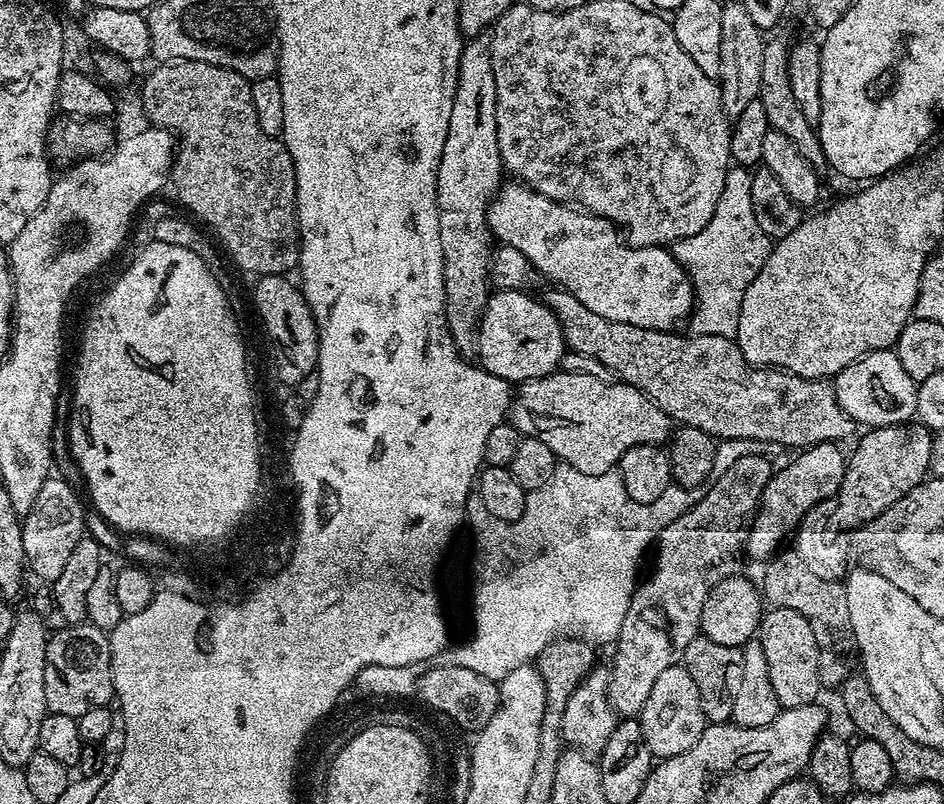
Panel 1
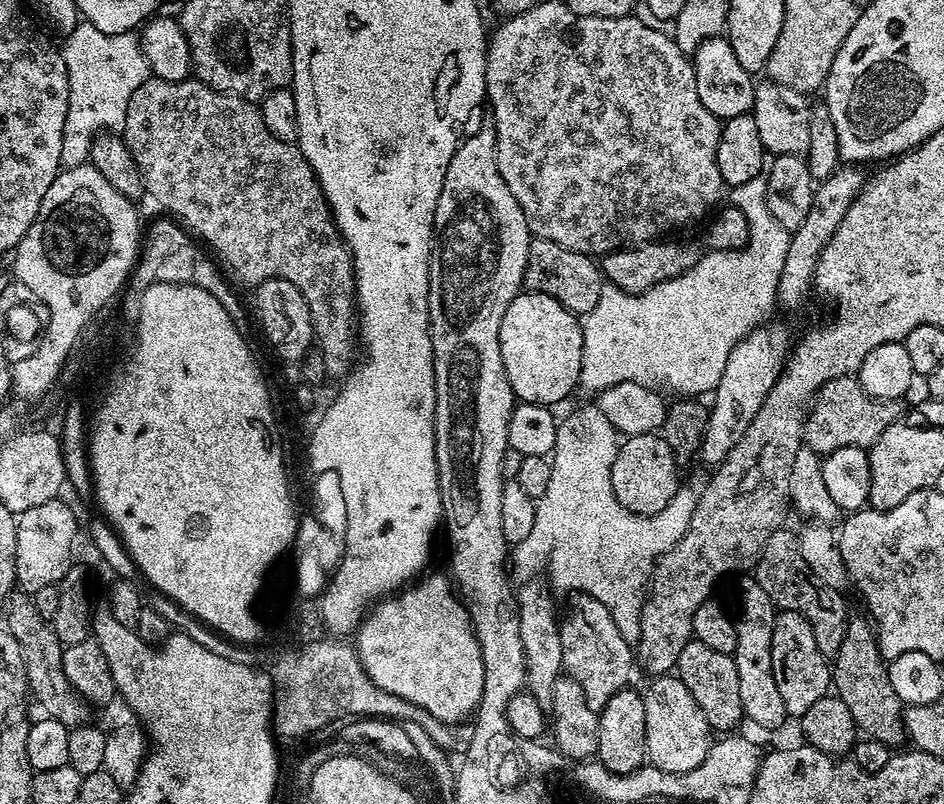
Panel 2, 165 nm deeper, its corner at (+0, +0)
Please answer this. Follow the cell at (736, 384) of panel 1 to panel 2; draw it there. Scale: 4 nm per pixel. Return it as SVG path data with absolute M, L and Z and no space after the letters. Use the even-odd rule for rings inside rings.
M855 375L839 376L826 382L812 397L804 422L803 443L821 454L842 450L846 446L867 450L882 438L882 430L886 430L890 422L904 415L906 408L902 405L900 400L879 400L866 394Z

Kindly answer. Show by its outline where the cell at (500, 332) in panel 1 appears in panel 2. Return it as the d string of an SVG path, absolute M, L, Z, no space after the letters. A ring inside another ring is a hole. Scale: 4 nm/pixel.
M521 290L506 306L506 314L502 314L498 342L502 366L517 401L556 406L559 400L577 391L582 370L582 324L554 298Z

